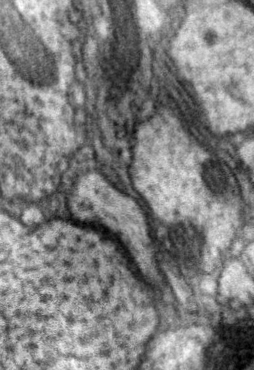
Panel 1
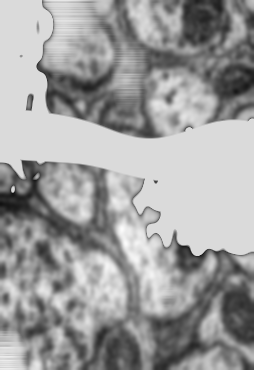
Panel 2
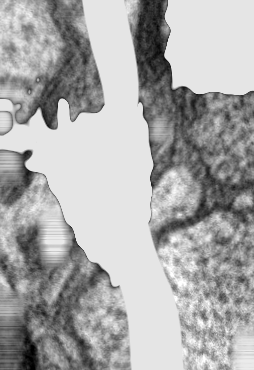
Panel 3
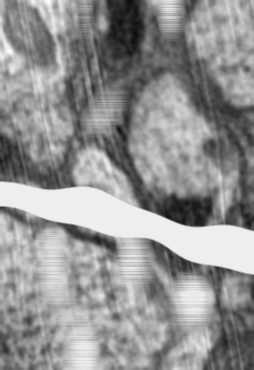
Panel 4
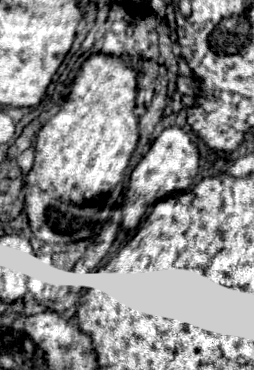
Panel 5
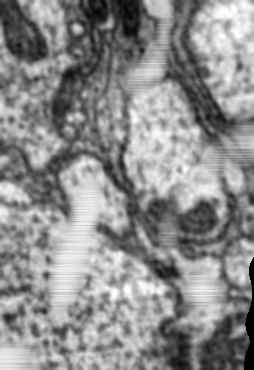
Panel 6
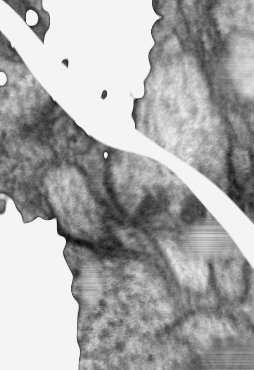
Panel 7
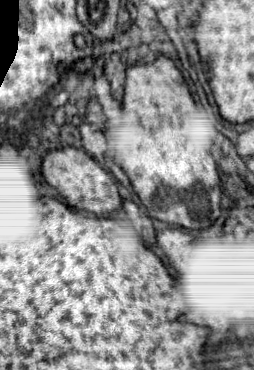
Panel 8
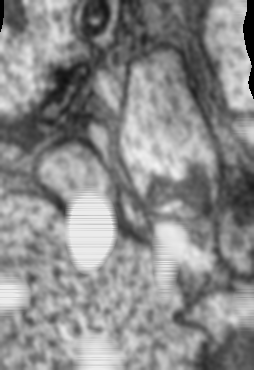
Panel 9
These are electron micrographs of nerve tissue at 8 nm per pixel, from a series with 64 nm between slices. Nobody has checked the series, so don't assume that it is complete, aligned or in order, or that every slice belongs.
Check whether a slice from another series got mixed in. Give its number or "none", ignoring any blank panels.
2

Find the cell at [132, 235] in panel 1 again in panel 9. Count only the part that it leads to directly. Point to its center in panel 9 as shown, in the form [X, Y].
[70, 171]

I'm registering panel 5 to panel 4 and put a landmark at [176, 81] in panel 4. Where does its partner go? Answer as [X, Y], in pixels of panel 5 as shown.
[91, 72]

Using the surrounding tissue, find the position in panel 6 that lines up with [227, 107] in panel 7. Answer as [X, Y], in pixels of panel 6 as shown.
[214, 123]

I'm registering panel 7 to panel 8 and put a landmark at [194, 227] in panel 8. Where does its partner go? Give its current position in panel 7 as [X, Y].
[187, 228]

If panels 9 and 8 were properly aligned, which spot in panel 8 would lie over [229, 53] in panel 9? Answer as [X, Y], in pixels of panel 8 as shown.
[227, 58]

